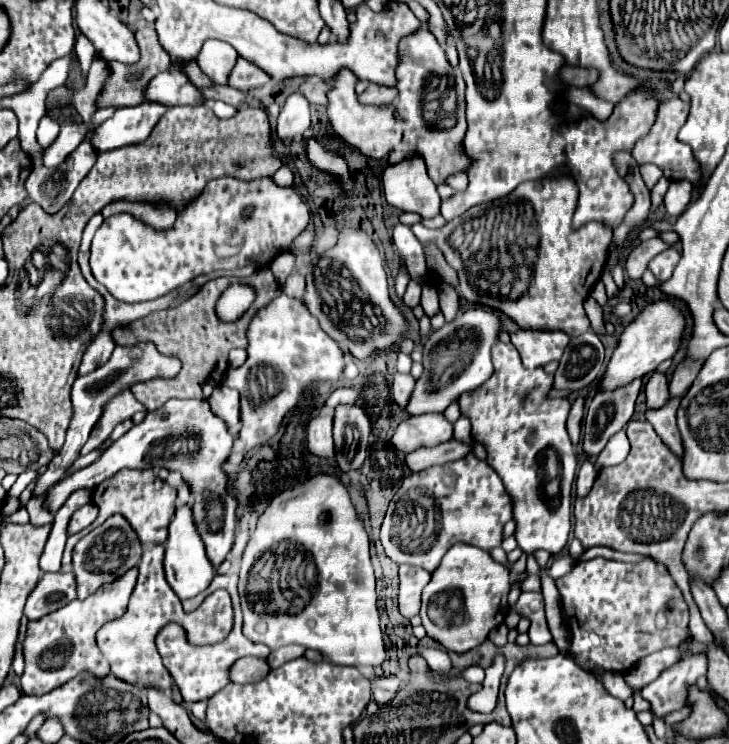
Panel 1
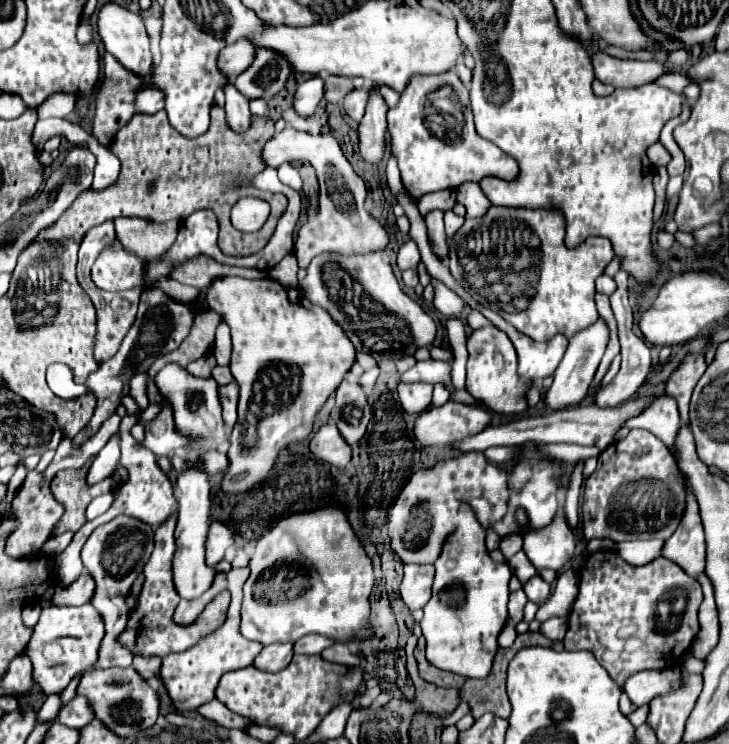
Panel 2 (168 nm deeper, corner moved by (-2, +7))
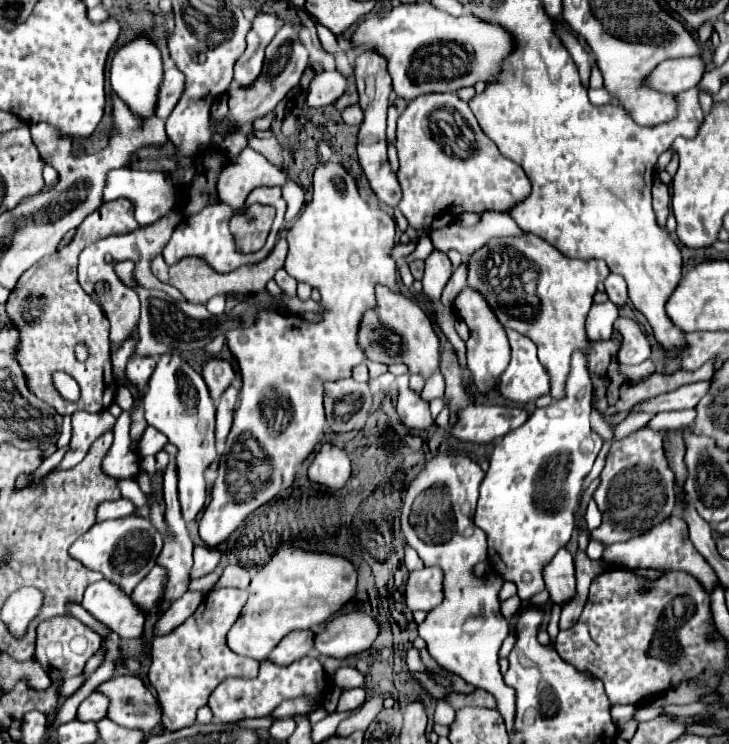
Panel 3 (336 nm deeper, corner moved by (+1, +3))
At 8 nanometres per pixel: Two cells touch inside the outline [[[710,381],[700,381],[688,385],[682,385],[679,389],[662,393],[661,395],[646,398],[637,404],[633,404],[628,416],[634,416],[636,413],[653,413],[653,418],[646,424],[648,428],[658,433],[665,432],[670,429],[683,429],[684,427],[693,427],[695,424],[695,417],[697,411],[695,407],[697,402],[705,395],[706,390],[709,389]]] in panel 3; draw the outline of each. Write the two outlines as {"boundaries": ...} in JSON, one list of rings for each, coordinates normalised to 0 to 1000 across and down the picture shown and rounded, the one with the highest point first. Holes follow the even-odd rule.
{"boundaries":[[[[960,512],[944,517],[936,517],[931,523],[908,528],[907,531],[886,535],[874,543],[868,543],[861,559],[872,555],[892,555],[896,558],[916,552],[945,551],[955,547],[956,540],[973,523],[974,512]]],[[[940,550],[934,552],[914,552],[901,555],[886,570],[889,575],[903,582],[919,577],[937,577],[938,574],[951,574],[956,552],[953,550]]]]}

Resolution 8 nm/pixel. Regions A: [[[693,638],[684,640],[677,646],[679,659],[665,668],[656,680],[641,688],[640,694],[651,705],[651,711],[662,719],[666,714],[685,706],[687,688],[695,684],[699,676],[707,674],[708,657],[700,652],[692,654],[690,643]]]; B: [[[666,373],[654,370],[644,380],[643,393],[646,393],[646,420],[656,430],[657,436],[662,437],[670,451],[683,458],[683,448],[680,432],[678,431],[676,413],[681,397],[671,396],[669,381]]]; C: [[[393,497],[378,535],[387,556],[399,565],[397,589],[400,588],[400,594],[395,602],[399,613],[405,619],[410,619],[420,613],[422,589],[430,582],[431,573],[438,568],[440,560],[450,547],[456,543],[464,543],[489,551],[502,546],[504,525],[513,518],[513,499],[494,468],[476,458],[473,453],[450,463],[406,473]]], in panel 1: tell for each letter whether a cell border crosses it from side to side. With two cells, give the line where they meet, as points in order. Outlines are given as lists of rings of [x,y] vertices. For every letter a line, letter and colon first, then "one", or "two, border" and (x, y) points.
A: one
B: two, border (670, 395), (663, 406), (646, 407)
C: two, border (399, 565), (404, 563), (416, 565), (430, 573)

